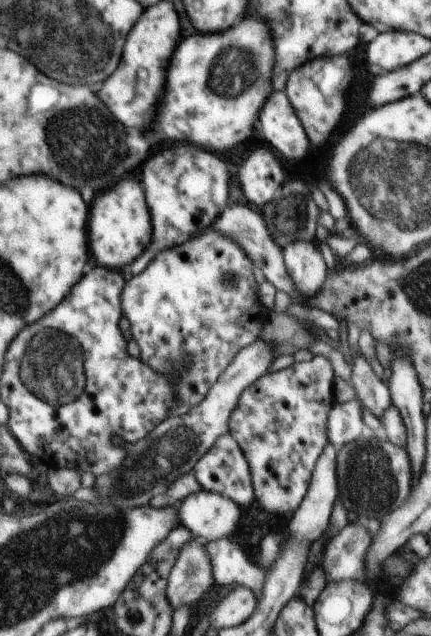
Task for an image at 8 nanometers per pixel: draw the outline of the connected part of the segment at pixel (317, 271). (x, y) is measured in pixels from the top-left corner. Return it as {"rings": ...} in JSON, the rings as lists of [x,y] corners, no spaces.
{"rings":[[[298,240],[283,247],[283,258],[297,292],[309,299],[319,294],[329,269],[314,240]]]}

